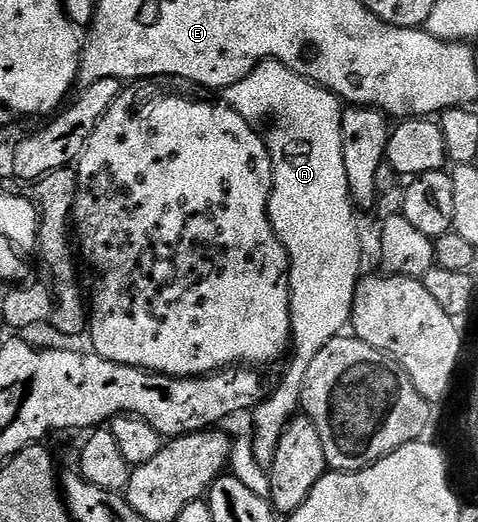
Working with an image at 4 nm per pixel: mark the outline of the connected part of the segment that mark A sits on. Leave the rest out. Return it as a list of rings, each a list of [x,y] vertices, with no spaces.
[[[274,59],[264,61],[244,80],[227,86],[224,91],[225,105],[230,106],[244,120],[251,124],[271,120],[270,132],[266,134],[266,143],[274,169],[274,187],[270,193],[270,223],[290,258],[290,336],[294,359],[278,387],[271,389],[259,406],[254,407],[254,446],[246,438],[233,439],[230,447],[229,473],[240,484],[244,484],[256,496],[269,499],[270,472],[267,469],[280,448],[280,436],[299,413],[304,392],[304,376],[312,368],[312,360],[320,356],[324,344],[343,333],[350,326],[350,317],[354,307],[356,288],[362,270],[362,242],[358,239],[358,222],[354,219],[356,207],[350,201],[348,172],[344,172],[344,152],[342,151],[343,103],[336,95],[310,82],[307,78],[292,72],[286,65]]]

